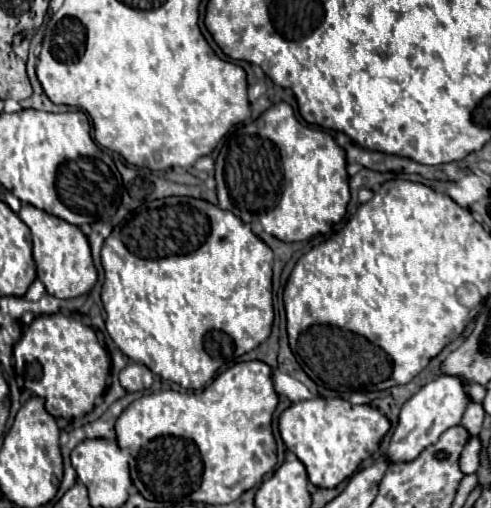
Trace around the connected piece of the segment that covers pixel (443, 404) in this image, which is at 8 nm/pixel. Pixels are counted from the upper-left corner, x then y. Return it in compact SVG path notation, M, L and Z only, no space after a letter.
M439 375L431 383L423 385L403 407L399 415L399 427L395 429L391 443L385 451L385 457L393 463L415 459L425 447L437 443L439 435L453 425L461 423L461 417L471 403L467 395L467 383L457 375Z

